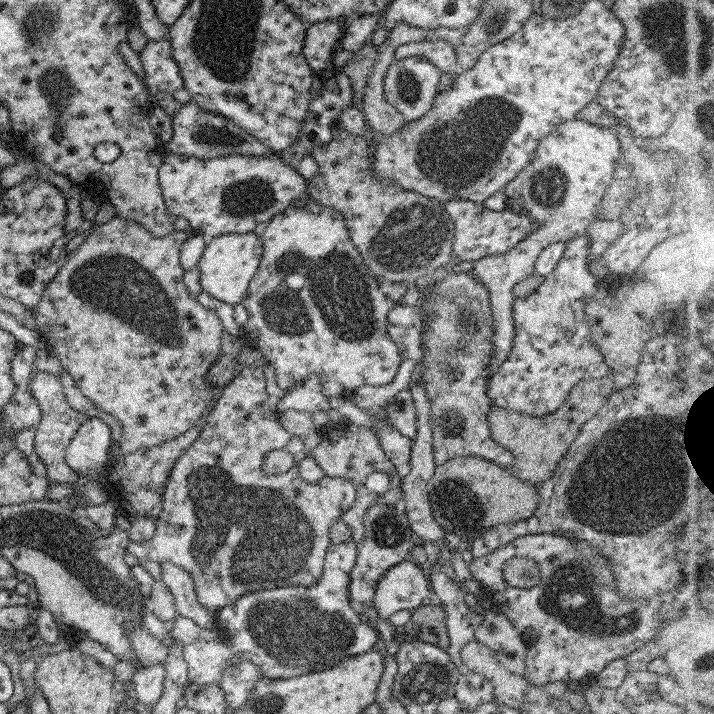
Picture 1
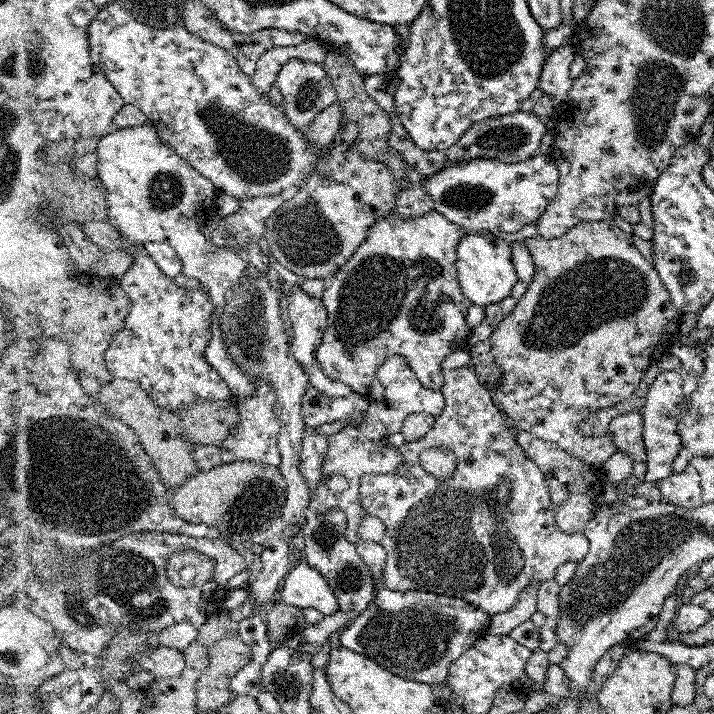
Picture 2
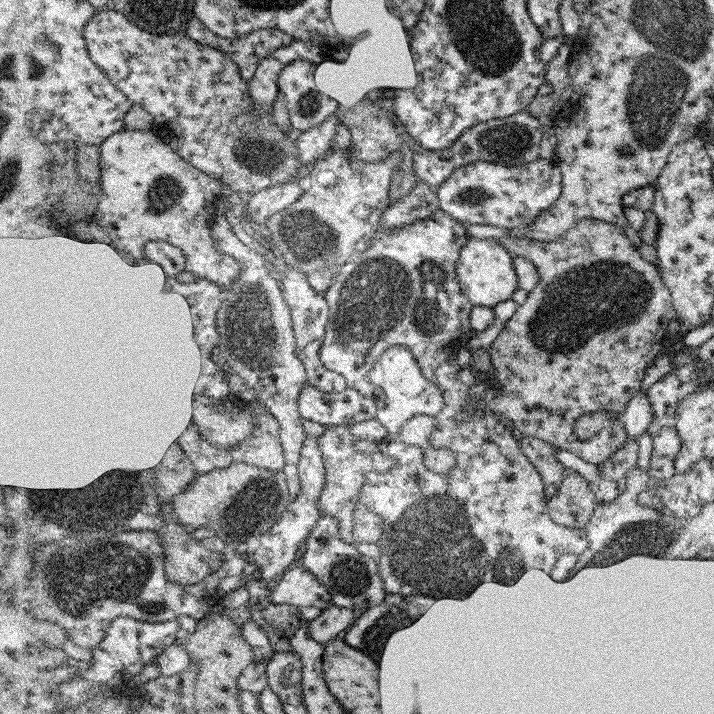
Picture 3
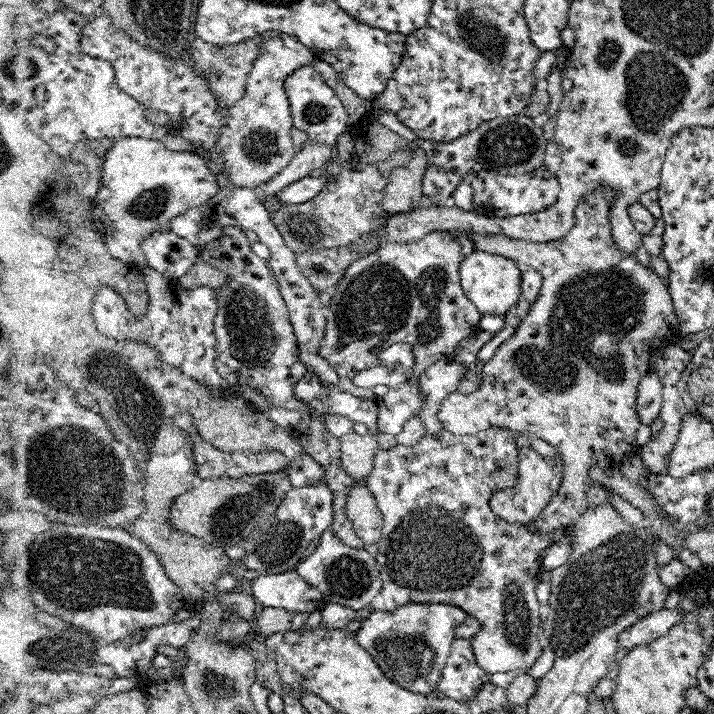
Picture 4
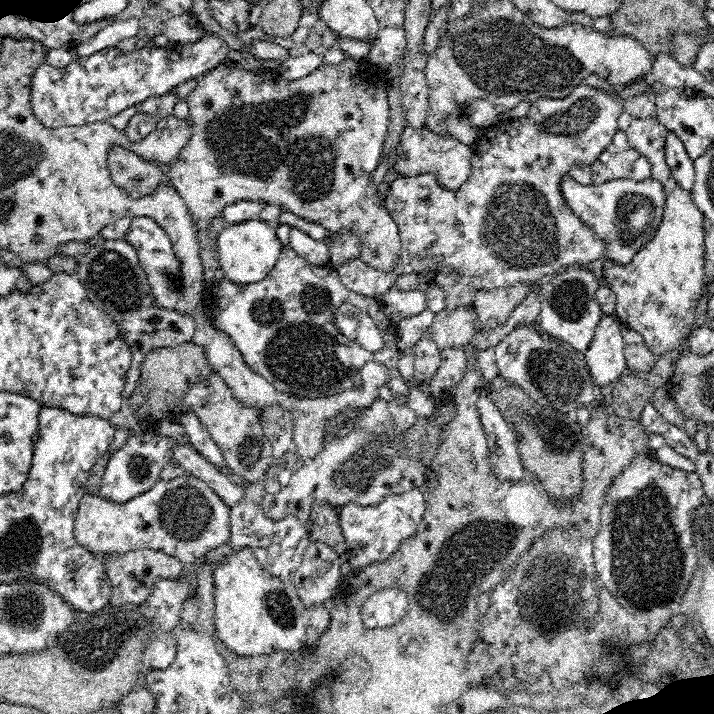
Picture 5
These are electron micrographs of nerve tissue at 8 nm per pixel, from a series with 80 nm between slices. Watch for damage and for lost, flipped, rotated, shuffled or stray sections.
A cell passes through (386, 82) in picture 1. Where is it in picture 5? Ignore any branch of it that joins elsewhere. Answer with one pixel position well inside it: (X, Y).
(132, 469)

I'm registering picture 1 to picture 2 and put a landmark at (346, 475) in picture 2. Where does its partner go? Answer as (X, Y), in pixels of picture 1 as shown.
(367, 475)

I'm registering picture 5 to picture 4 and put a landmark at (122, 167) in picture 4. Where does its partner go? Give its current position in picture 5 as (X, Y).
(248, 639)

